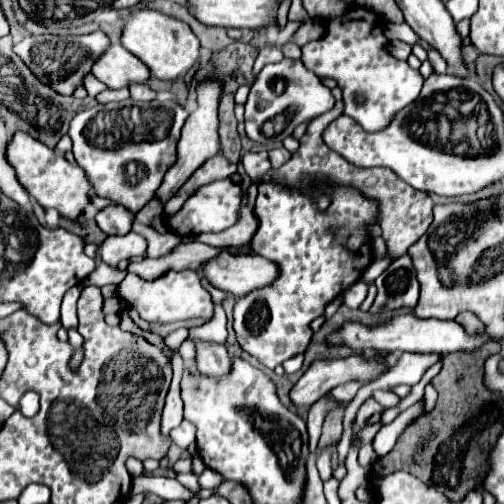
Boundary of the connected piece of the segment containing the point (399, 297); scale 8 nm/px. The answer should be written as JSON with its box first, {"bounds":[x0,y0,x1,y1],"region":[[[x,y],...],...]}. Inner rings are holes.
{"bounds":[369,255,419,313],"region":[[[409,255],[395,259],[387,271],[375,279],[375,285],[379,285],[379,289],[369,313],[393,313],[409,307],[413,309],[419,299],[419,283]]]}

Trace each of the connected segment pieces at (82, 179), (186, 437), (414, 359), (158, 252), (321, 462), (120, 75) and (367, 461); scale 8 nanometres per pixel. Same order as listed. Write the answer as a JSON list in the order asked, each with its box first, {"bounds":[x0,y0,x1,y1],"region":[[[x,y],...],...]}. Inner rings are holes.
[{"bounds":[7,131,93,221],"region":[[[17,131],[13,141],[7,147],[7,159],[13,163],[19,183],[37,199],[45,209],[57,209],[63,217],[75,221],[83,215],[85,207],[91,203],[93,187],[79,165],[71,165],[63,155],[49,149],[45,143],[39,143],[27,133]]]},{"bounds":[171,419,195,449],"region":[[[183,419],[181,425],[171,431],[171,441],[175,445],[179,445],[181,449],[187,449],[195,441],[195,425],[191,421]]]},{"bounds":[337,353,439,463],"region":[[[401,353],[399,359],[395,361],[395,365],[387,367],[377,379],[365,383],[359,393],[355,395],[355,399],[345,407],[345,417],[343,417],[343,435],[341,435],[341,441],[337,445],[337,451],[339,451],[339,457],[341,457],[341,463],[345,461],[347,457],[347,451],[349,451],[349,443],[351,443],[351,429],[353,429],[353,421],[355,421],[355,415],[357,415],[357,409],[359,405],[369,399],[375,391],[391,391],[393,387],[397,385],[417,385],[421,381],[421,377],[425,375],[425,371],[439,361],[439,355],[437,353]]]},{"bounds":[133,221,181,259],"region":[[[133,221],[133,231],[139,233],[139,235],[143,235],[147,239],[147,243],[149,243],[147,257],[151,257],[151,259],[159,259],[159,257],[169,255],[181,243],[181,239],[177,235],[171,235],[171,233],[163,233],[161,235],[153,227],[141,225],[137,221]]]},{"bounds":[317,449,331,481],"region":[[[325,449],[319,459],[317,459],[317,469],[319,469],[319,475],[321,475],[321,481],[327,481],[331,477],[331,457],[329,457],[329,451]]]},{"bounds":[91,45,151,89],"region":[[[111,45],[107,49],[107,55],[95,63],[91,73],[109,89],[123,89],[131,83],[147,85],[151,79],[149,67],[139,57],[129,53],[123,45]]]},{"bounds":[358,440,377,470],"region":[[[372,440],[359,449],[358,461],[368,470],[371,470],[374,462],[377,460],[377,455],[372,448]]]}]

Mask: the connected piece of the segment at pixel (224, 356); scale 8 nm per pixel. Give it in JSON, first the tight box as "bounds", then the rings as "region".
{"bounds":[197,345,231,377],"region":[[[197,345],[197,365],[199,371],[207,377],[225,377],[231,373],[231,355],[227,353],[225,345]]]}

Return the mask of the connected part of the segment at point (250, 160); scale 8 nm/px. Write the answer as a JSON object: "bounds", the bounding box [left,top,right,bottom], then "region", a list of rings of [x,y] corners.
{"bounds":[243,151,271,183],"region":[[[261,151],[261,153],[247,153],[247,155],[243,157],[243,167],[245,167],[247,175],[253,179],[253,183],[257,183],[255,179],[257,179],[259,175],[263,175],[263,171],[267,171],[271,165],[269,165],[267,153]]]}

